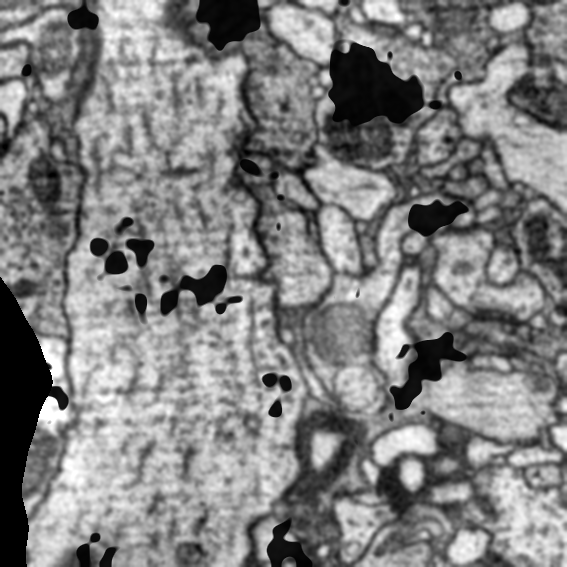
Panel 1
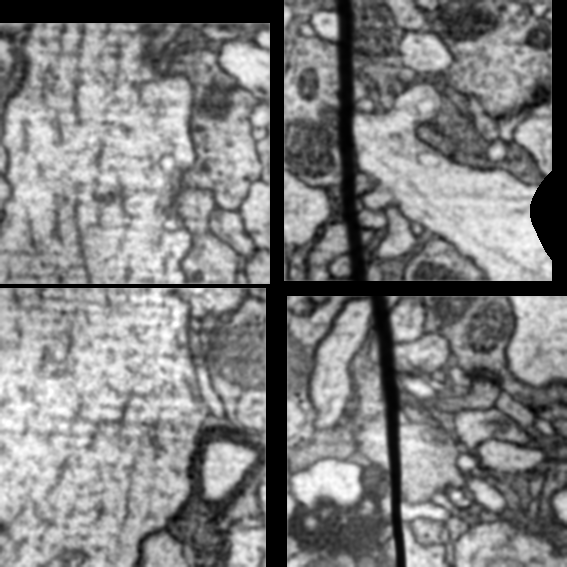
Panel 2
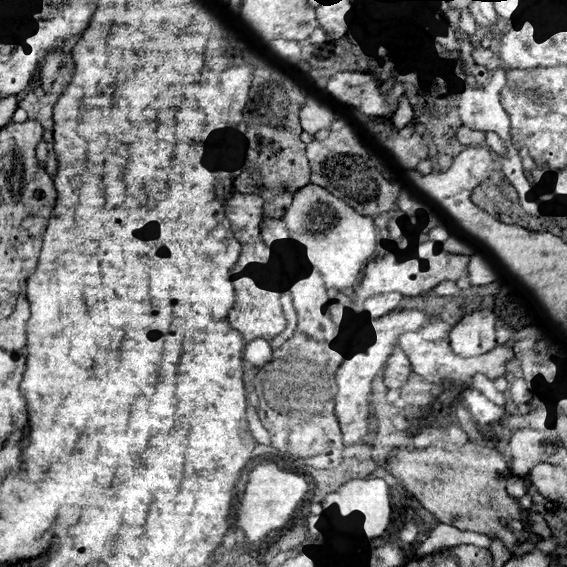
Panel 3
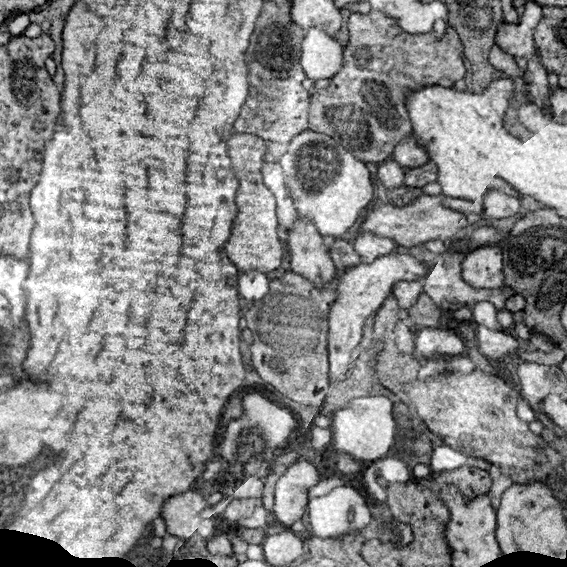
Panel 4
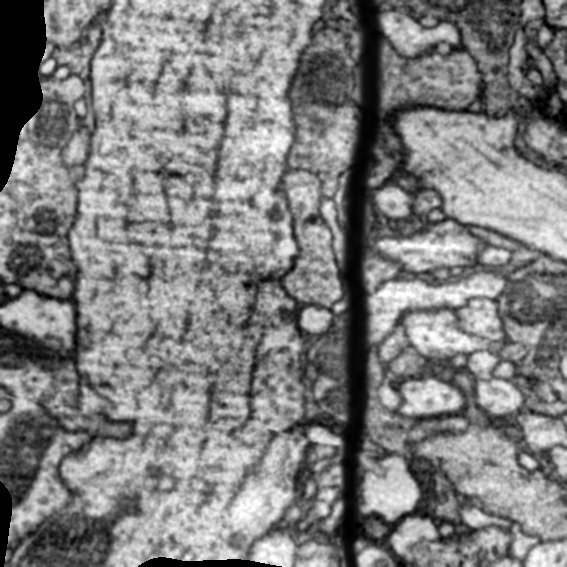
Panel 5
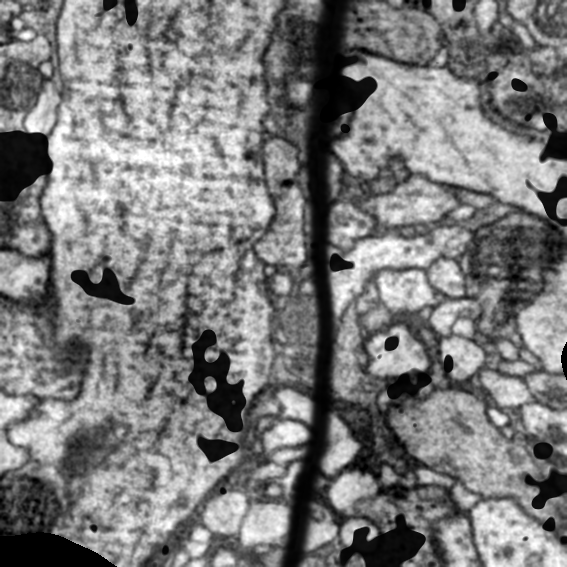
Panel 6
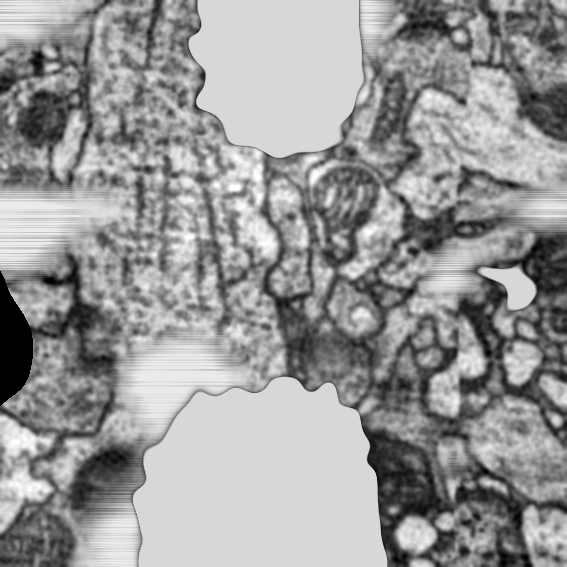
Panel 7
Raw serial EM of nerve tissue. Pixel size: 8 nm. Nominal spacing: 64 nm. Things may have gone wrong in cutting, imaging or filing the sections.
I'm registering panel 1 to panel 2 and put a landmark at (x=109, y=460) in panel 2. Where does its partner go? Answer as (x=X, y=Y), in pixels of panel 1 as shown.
(x=214, y=451)

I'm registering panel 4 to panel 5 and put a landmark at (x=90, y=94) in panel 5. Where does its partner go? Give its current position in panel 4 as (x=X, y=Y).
(x=61, y=50)

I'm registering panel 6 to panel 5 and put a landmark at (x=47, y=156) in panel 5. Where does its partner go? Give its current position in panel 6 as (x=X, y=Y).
(x=16, y=120)

